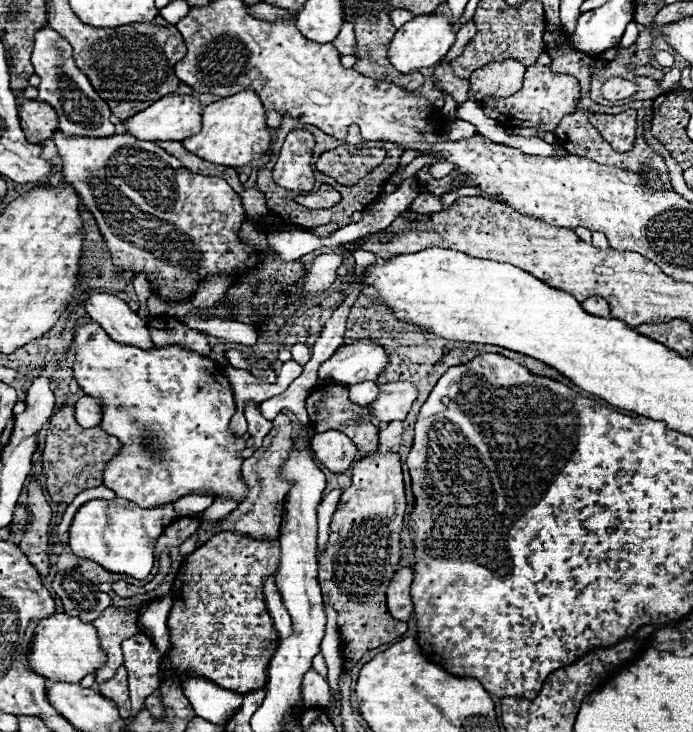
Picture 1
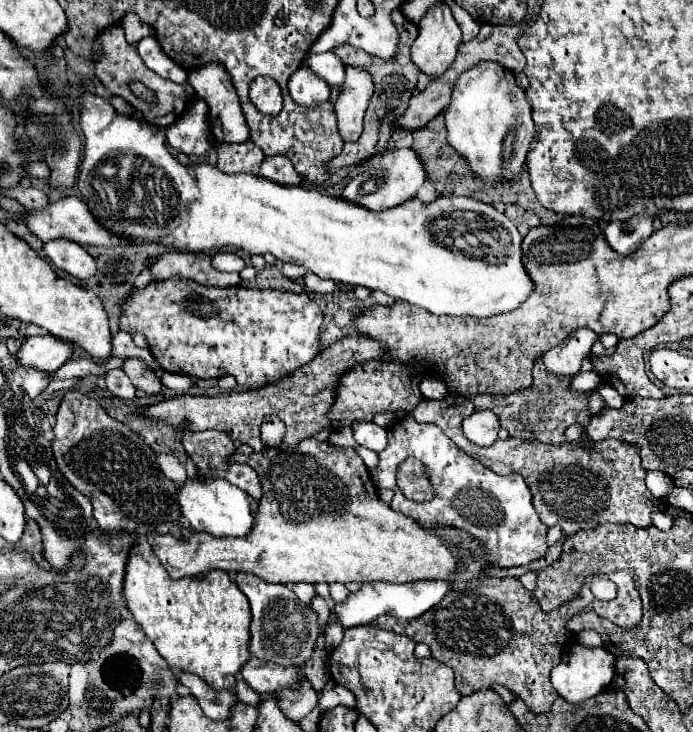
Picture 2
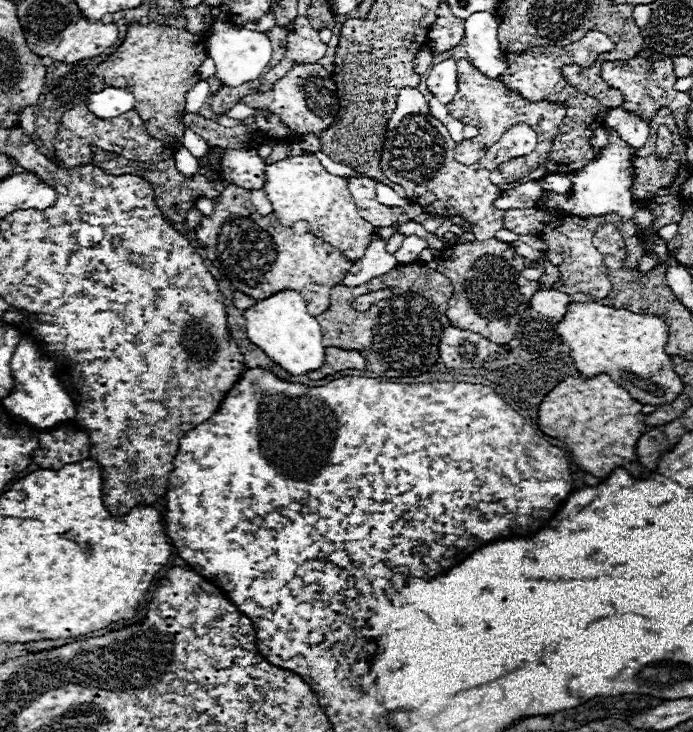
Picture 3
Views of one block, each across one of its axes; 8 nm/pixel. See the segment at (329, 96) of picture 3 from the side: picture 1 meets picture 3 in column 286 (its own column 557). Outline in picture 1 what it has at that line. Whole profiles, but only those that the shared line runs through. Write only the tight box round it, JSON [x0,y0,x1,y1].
[484,54,580,132]

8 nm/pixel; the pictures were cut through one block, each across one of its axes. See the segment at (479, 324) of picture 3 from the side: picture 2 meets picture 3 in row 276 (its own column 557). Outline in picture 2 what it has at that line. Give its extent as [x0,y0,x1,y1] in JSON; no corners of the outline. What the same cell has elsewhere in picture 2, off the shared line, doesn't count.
[412,396,666,538]

